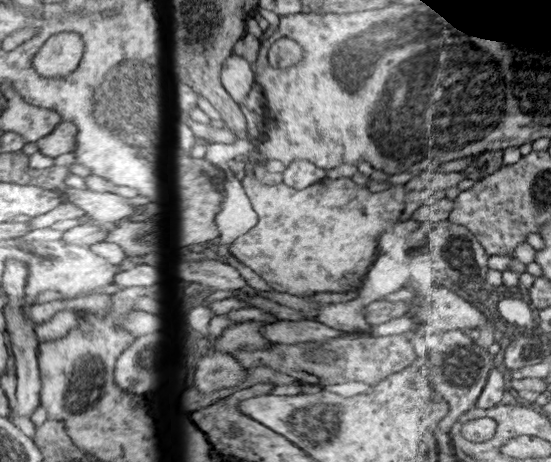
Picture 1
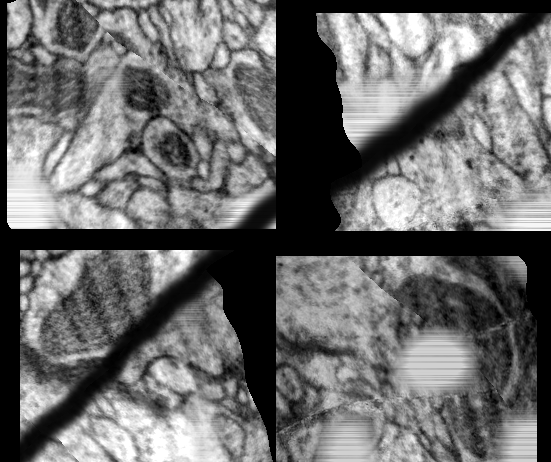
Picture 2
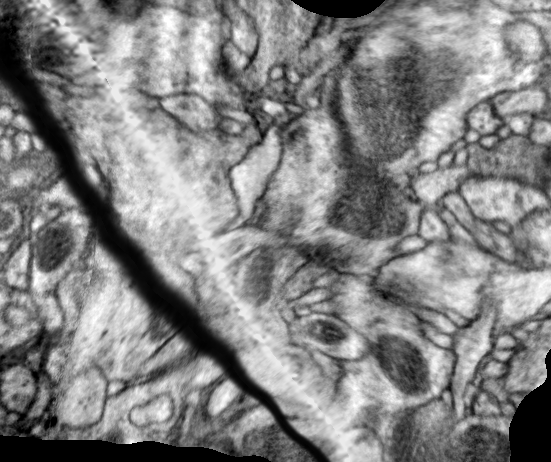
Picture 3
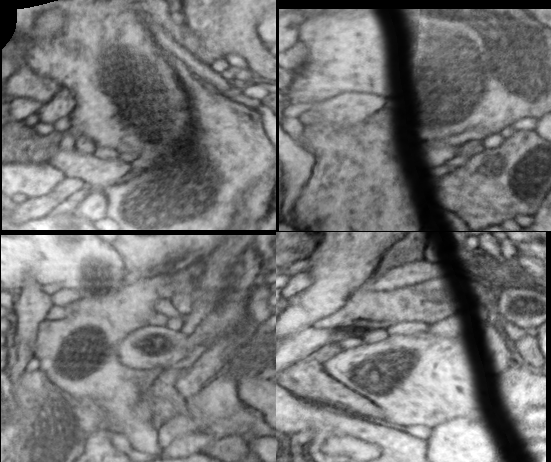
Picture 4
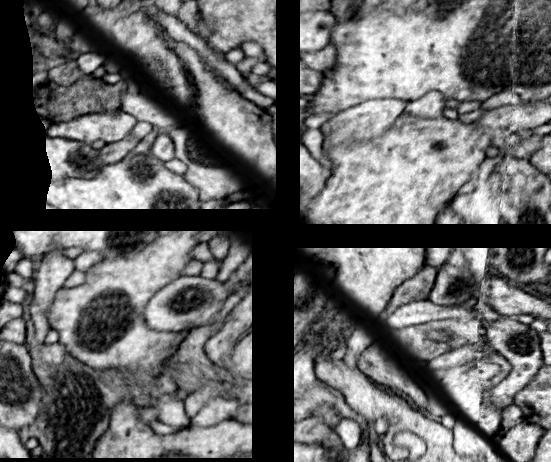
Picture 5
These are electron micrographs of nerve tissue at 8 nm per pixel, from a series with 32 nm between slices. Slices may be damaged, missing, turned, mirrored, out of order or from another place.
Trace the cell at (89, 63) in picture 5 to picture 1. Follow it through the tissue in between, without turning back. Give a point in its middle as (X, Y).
(9, 144)

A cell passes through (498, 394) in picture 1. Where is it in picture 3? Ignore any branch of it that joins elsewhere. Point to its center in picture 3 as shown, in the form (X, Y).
(16, 269)

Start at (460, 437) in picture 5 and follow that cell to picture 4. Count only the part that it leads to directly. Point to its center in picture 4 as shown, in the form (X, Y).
(463, 446)

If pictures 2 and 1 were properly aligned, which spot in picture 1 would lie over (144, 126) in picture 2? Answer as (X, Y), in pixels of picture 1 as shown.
(125, 390)

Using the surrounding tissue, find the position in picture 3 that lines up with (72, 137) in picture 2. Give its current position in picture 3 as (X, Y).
(367, 424)

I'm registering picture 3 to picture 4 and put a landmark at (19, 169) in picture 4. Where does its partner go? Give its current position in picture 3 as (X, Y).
(499, 186)

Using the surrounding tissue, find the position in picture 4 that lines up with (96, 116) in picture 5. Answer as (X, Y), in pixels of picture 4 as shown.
(19, 167)

